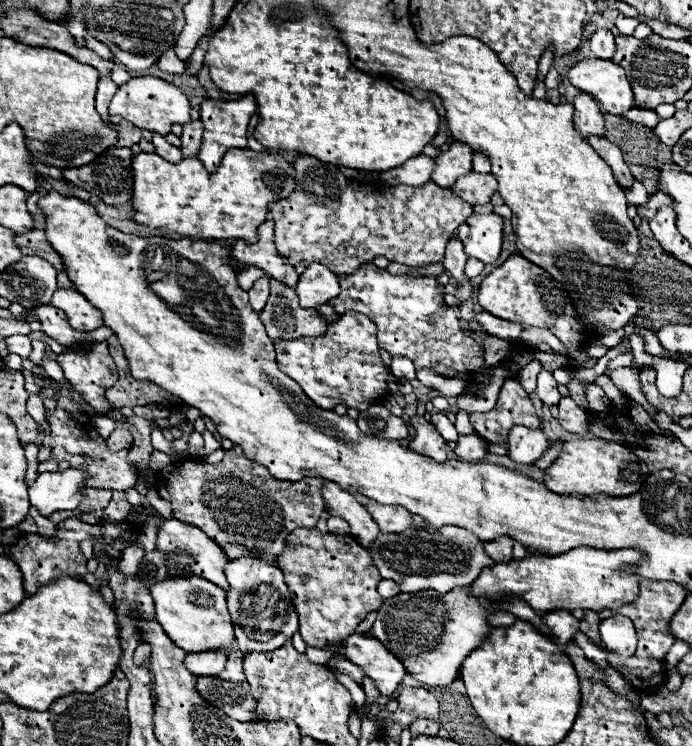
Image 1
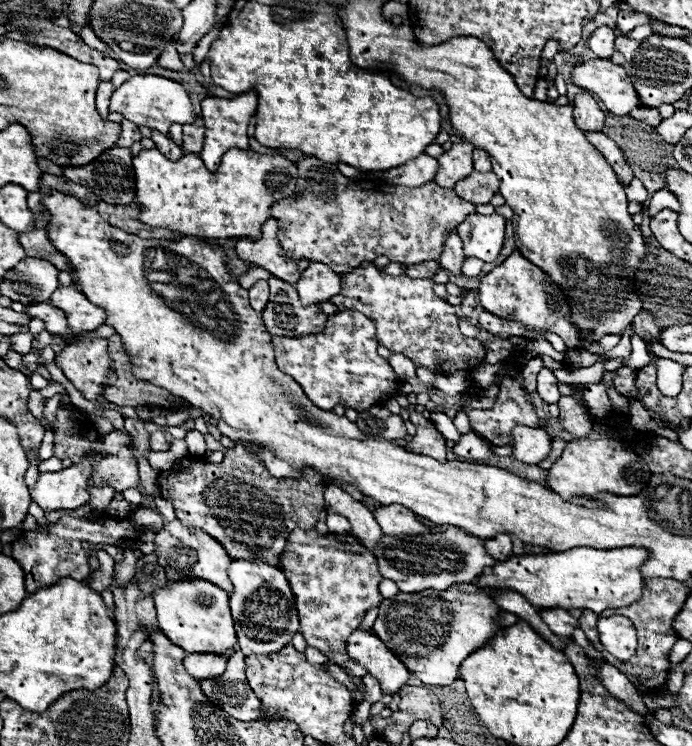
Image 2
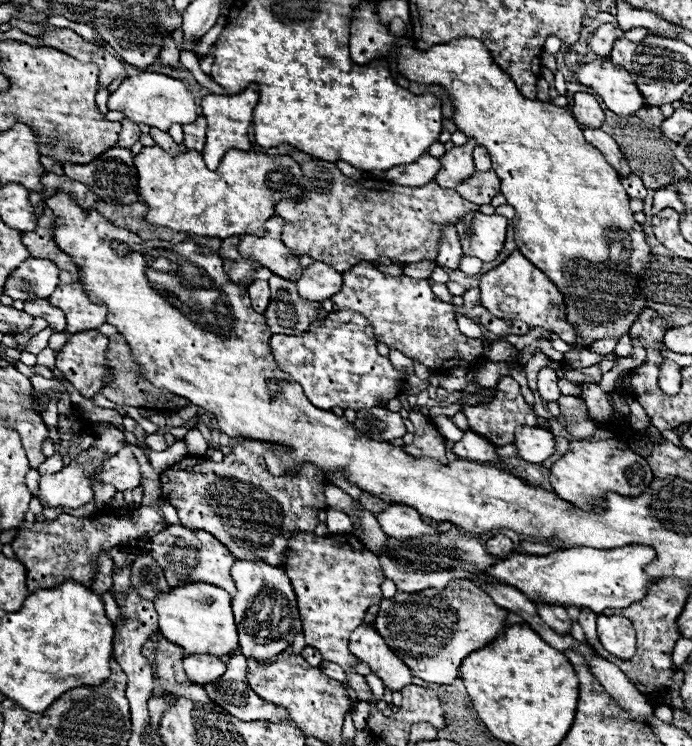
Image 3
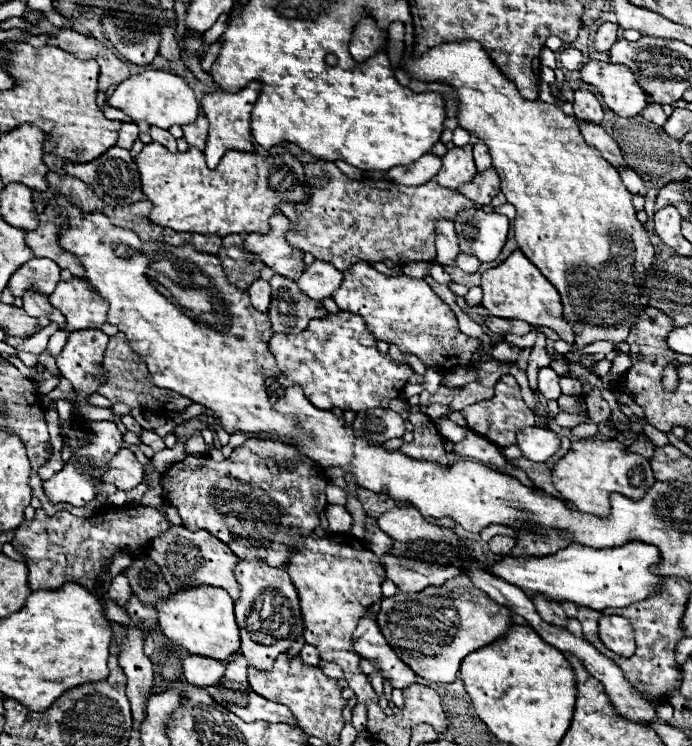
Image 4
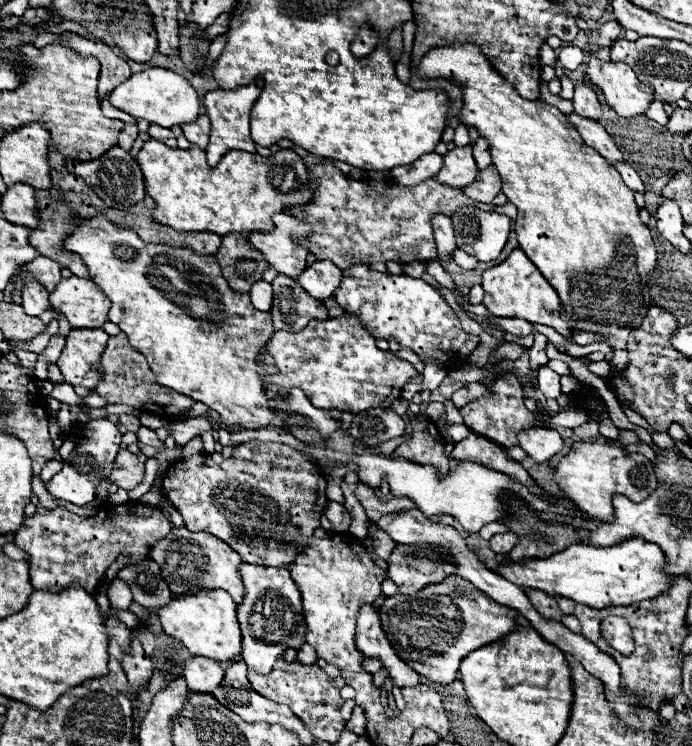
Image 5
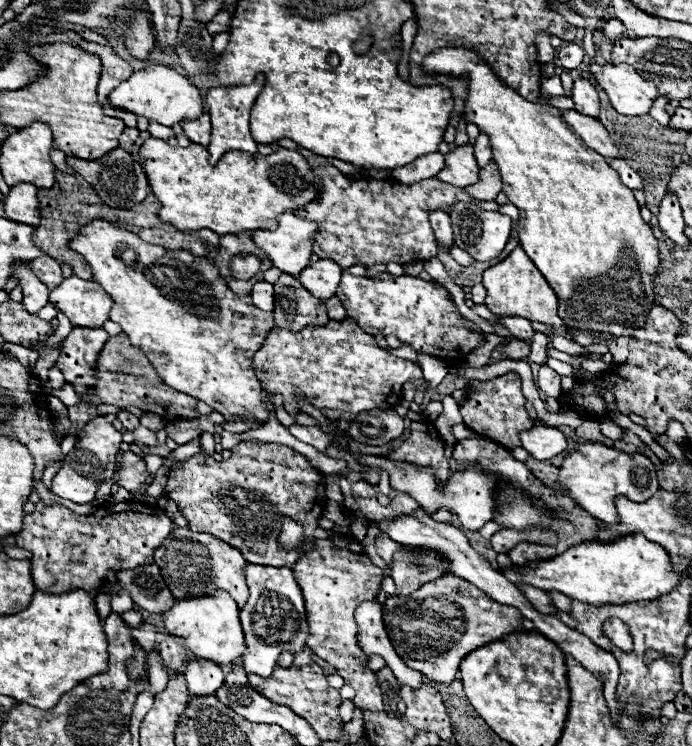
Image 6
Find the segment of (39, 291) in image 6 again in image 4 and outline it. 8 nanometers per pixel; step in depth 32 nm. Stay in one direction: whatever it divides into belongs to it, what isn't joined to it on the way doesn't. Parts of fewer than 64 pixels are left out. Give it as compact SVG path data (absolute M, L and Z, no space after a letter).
M26 292L26 296L24 296L24 310L26 310L26 314L30 314L30 316L34 316L34 318L48 316L50 322L56 322L60 330L62 330L62 326L64 326L64 322L66 322L64 314L62 314L58 308L50 306L48 296L40 296L40 294L36 294L36 292Z

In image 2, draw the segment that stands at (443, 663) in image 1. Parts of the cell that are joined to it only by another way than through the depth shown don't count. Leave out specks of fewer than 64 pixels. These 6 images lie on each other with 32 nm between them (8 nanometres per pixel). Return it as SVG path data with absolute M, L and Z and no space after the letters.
M458 584L442 594L438 590L422 590L418 594L400 592L382 602L372 632L418 680L430 686L450 686L458 678L462 660L500 628L494 622L500 612L498 604L484 592L478 592L474 584Z

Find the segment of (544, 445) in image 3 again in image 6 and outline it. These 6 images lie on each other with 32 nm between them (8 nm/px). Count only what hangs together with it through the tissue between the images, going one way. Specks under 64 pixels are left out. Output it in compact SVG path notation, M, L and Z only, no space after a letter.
M534 426L520 432L522 448L536 460L550 460L562 450L566 450L566 438L558 428L552 426Z

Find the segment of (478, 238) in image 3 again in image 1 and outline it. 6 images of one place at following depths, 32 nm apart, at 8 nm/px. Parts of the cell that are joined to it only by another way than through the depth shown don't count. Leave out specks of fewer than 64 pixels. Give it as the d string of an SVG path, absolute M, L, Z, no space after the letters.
M470 214L458 228L458 238L470 258L496 262L502 248L502 218L496 214Z

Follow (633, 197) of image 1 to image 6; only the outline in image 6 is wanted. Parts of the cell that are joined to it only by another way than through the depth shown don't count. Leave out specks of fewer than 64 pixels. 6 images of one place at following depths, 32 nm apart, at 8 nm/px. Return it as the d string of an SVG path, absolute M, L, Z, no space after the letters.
M608 160L608 162L610 162L610 166L620 174L622 182L624 182L628 188L632 188L632 190L642 190L642 180L640 180L640 176L626 164L626 160Z

